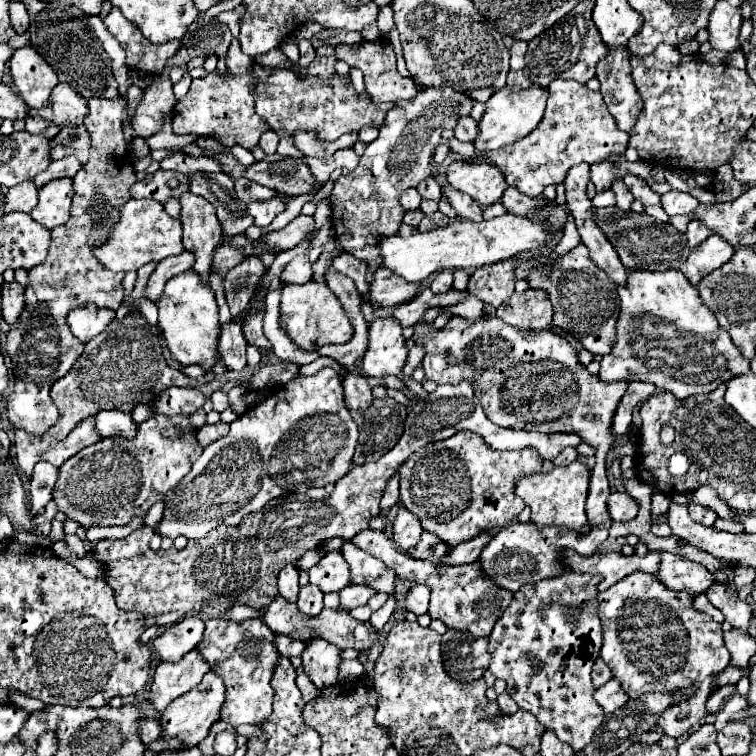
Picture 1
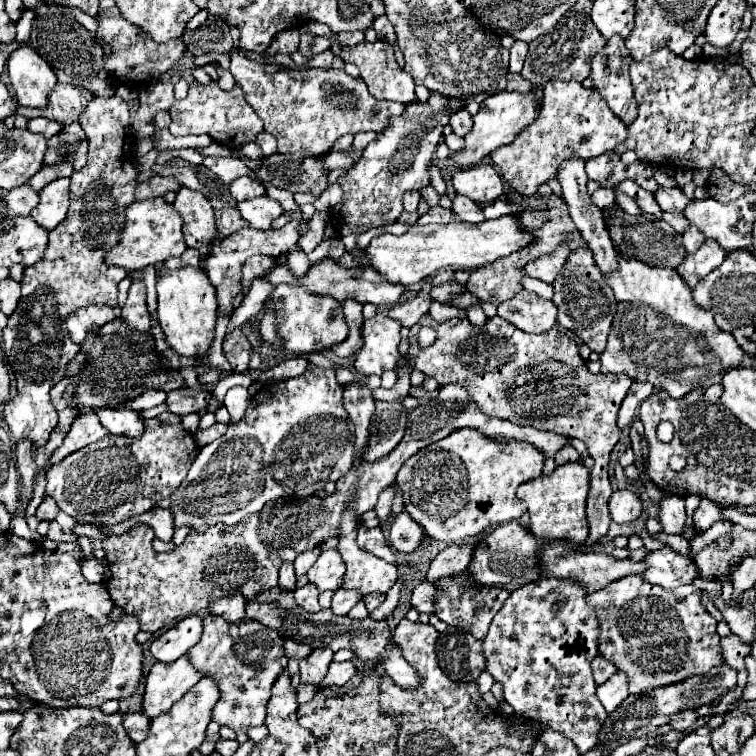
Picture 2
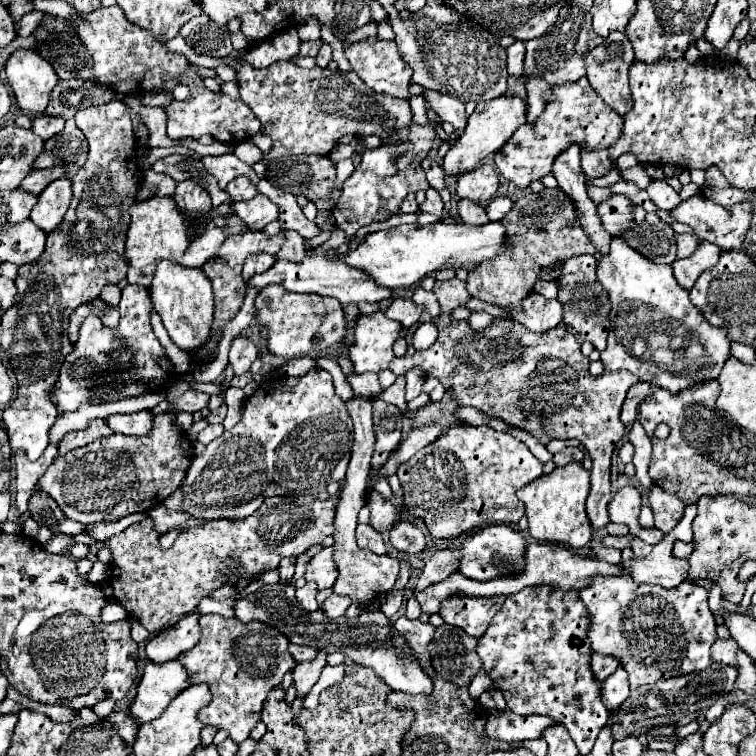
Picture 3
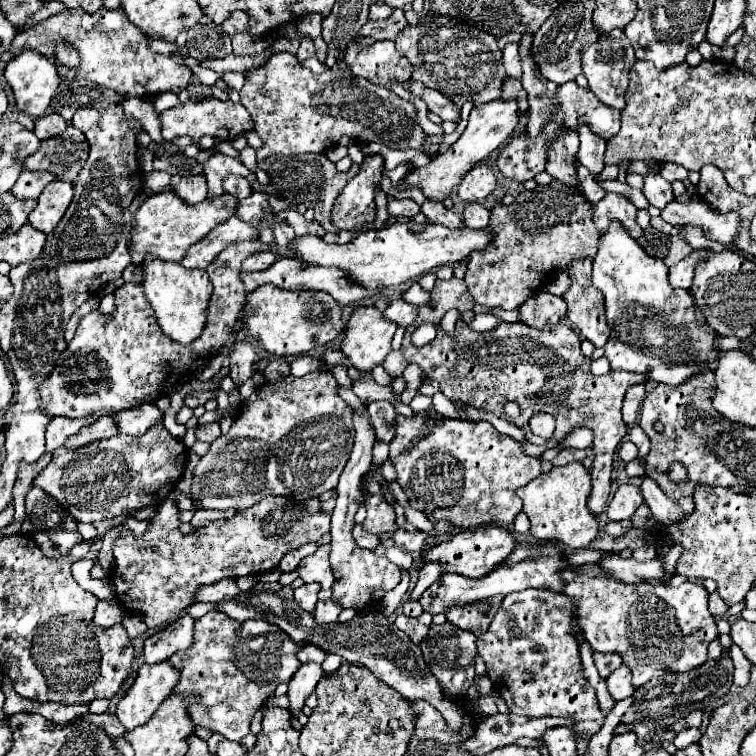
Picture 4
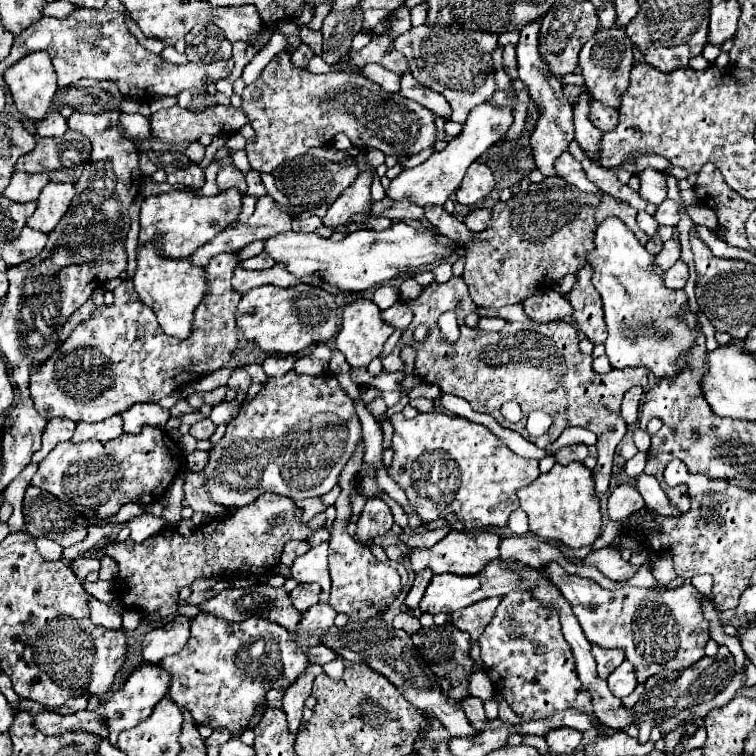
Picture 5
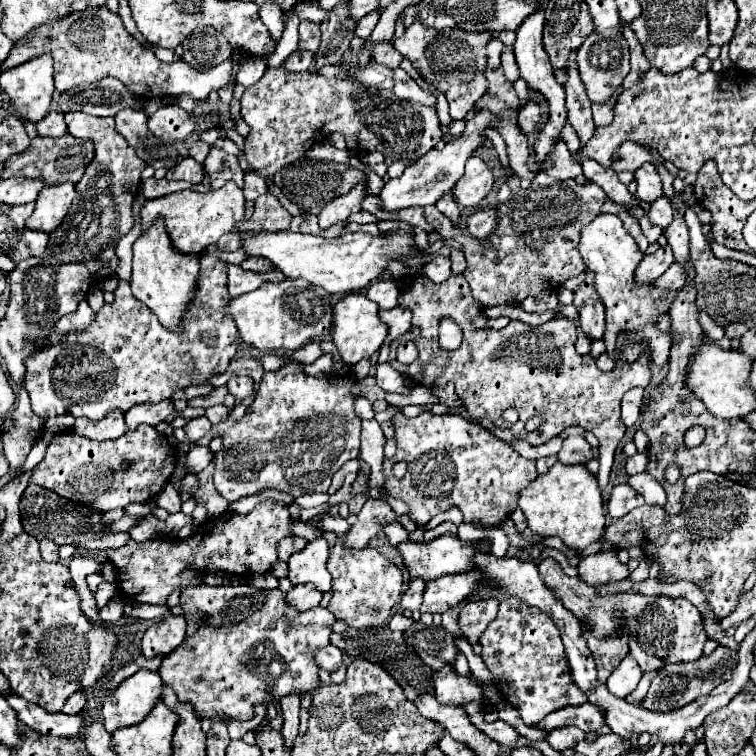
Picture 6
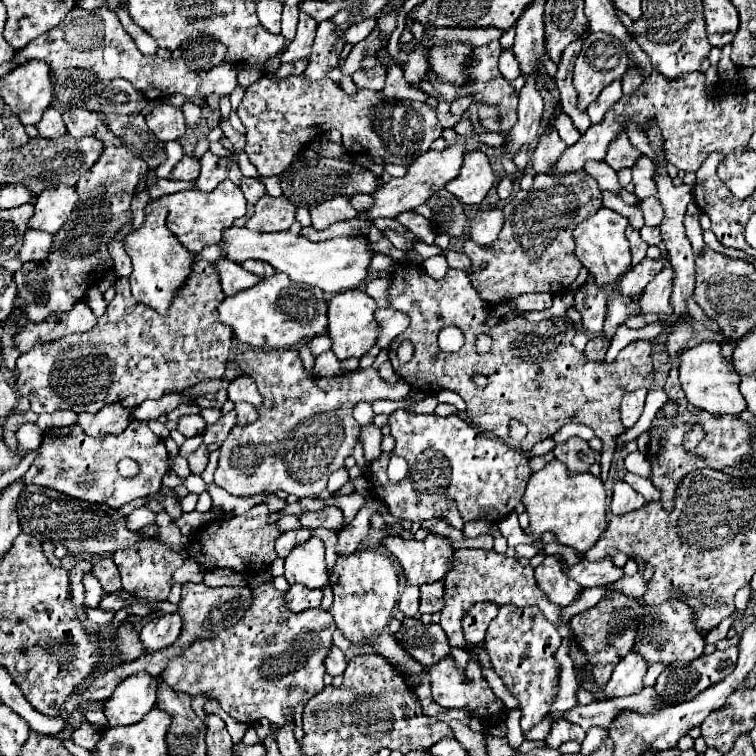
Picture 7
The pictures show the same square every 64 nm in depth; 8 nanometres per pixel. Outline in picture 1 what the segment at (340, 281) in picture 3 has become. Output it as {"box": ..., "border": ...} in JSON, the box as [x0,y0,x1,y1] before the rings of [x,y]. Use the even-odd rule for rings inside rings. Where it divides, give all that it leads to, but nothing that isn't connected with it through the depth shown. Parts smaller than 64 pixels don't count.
{"box":[360,268,420,306],"border":[[[378,268],[372,274],[370,280],[370,292],[360,296],[368,304],[380,304],[380,306],[398,306],[402,302],[412,300],[420,290],[418,284],[408,284],[406,280],[400,280],[400,276],[392,276],[392,272],[386,272],[386,268]]]}

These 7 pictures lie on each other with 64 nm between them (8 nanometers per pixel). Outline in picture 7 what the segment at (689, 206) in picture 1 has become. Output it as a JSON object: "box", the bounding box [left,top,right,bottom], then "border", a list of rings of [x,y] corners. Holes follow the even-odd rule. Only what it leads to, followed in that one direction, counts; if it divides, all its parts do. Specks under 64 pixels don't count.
{"box":[632,154,656,200],"border":[[[644,154],[638,156],[638,160],[632,166],[632,182],[636,186],[634,194],[638,196],[638,200],[644,200],[656,194],[656,186],[652,184],[652,168],[654,168],[654,162]]]}

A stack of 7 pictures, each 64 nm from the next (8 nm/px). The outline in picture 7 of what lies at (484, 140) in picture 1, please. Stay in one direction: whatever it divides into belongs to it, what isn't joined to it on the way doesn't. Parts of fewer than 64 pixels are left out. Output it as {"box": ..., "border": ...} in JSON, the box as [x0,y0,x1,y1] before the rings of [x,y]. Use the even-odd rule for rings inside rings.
{"box":[362,138,466,220],"border":[[[458,138],[456,144],[448,146],[444,152],[430,150],[424,156],[416,158],[416,162],[412,162],[412,166],[408,166],[408,174],[404,178],[390,178],[388,184],[384,184],[380,190],[376,190],[372,194],[374,204],[368,210],[362,210],[362,214],[366,214],[368,220],[396,218],[398,214],[402,214],[406,210],[414,210],[416,206],[424,204],[428,200],[428,196],[432,196],[432,192],[438,192],[448,180],[458,176],[462,156],[464,156],[464,144],[466,144],[466,138]]]}

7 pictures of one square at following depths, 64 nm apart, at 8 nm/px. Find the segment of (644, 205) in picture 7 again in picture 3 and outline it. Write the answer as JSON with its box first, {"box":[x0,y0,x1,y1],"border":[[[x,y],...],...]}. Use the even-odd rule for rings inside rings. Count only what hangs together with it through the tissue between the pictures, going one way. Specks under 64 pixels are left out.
{"box":[670,194,752,250],"border":[[[696,194],[690,200],[684,200],[682,204],[678,204],[674,210],[670,210],[670,216],[676,222],[690,224],[702,240],[708,240],[708,242],[720,246],[722,250],[730,250],[730,248],[740,250],[742,248],[744,234],[746,234],[746,230],[750,226],[750,214],[752,214],[750,204],[736,204],[736,206],[726,210],[726,208],[720,208],[716,202],[704,198],[702,194]]]}

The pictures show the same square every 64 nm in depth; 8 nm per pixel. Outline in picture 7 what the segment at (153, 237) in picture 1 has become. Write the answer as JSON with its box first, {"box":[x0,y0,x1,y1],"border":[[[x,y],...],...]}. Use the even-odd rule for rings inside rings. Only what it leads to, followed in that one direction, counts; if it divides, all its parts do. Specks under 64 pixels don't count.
{"box":[146,180,246,254],"border":[[[230,180],[220,182],[218,188],[212,190],[212,192],[184,190],[184,192],[176,192],[176,194],[166,194],[166,196],[158,198],[156,202],[148,204],[146,212],[152,210],[154,206],[168,208],[168,228],[170,228],[170,232],[192,254],[198,254],[208,244],[216,244],[216,240],[220,240],[220,232],[224,228],[232,226],[232,222],[236,218],[242,218],[246,214],[246,198],[244,198],[242,190]]]}

